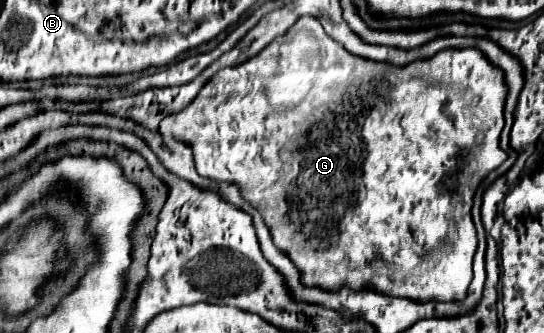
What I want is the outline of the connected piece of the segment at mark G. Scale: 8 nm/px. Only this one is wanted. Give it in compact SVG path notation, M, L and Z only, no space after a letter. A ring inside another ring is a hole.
M301 16L295 22L295 26L285 36L275 38L271 42L271 46L279 46L279 50L277 50L279 70L273 80L265 82L265 90L269 90L269 102L271 102L271 106L283 106L283 108L299 106L299 118L293 118L293 122L285 122L281 126L261 126L261 130L257 130L257 126L249 126L253 102L249 102L249 72L243 70L243 64L241 64L237 68L229 68L229 70L215 74L183 112L171 114L161 122L159 132L171 134L173 138L179 138L181 142L191 146L195 170L199 172L199 176L209 178L209 180L233 182L233 184L241 186L241 196L245 200L249 200L249 204L257 212L261 212L261 216L271 232L273 244L281 252L285 252L291 258L291 262L293 262L293 256L297 254L297 250L295 250L297 226L301 226L301 222L321 222L321 202L329 202L329 206L333 206L333 218L337 218L337 230L341 230L341 246L345 246L345 262L321 262L321 258L317 258L317 254L321 254L321 246L317 246L317 242L313 242L313 246L301 246L301 250L305 250L305 258L309 258L309 262L317 262L317 266L333 266L333 270L337 270L337 274L357 274L357 278L361 278L361 282L365 282L365 286L377 286L377 282L389 282L389 286L393 286L393 282L397 282L397 278L401 278L401 282L405 282L405 286L409 286L409 274L417 274L417 264L437 264L437 274L429 274L429 282L425 282L425 286L429 286L429 298L425 298L425 286L421 286L421 302L465 300L469 284L473 280L473 256L477 250L477 232L475 232L475 224L470 213L473 208L473 196L475 196L477 188L481 186L481 182L487 178L487 174L493 172L495 168L499 168L509 156L505 150L499 148L499 136L505 126L503 110L505 110L505 98L507 98L505 96L507 82L505 82L503 70L497 68L477 48L441 50L427 60L413 60L407 66L395 66L389 62L367 60L367 58L351 54L349 50L345 50L345 56L341 60L333 62L333 50L337 50L339 44L333 42L333 38L329 38L325 34L321 22L313 16ZM325 190L329 190L329 198L321 198L321 194L325 194Z

